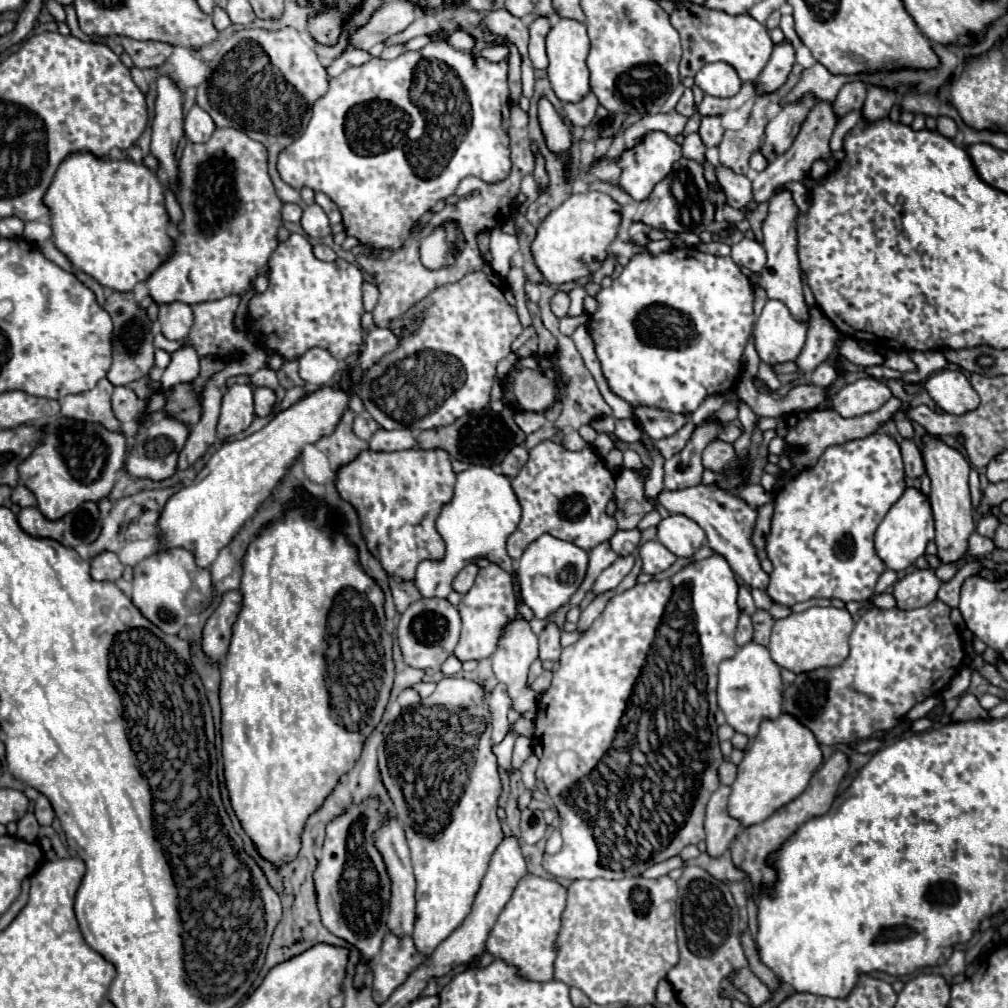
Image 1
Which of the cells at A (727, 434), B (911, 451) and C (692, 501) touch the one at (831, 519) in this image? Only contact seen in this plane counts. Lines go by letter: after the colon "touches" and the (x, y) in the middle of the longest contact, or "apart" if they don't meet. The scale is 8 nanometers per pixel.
A: apart
B: touches (902, 462)
C: touches (768, 582)

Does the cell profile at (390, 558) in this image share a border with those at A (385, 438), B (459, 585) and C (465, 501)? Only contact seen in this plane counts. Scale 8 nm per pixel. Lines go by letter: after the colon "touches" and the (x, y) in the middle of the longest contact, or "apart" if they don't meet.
A: touches (392, 451)
B: apart
C: touches (438, 532)

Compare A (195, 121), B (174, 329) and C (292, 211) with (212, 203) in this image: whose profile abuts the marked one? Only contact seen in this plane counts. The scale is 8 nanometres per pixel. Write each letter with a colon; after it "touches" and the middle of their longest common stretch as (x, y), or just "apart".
A: touches (203, 142)
B: touches (175, 301)
C: touches (280, 213)

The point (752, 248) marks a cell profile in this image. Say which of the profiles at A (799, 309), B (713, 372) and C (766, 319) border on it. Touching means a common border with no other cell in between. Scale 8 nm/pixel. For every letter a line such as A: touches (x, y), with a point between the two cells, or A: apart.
A: touches (766, 257)
B: touches (735, 262)
C: apart

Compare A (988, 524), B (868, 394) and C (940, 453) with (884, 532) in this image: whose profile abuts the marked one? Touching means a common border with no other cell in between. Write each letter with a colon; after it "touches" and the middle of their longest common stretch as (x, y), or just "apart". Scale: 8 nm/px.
A: apart
B: apart
C: touches (932, 517)

